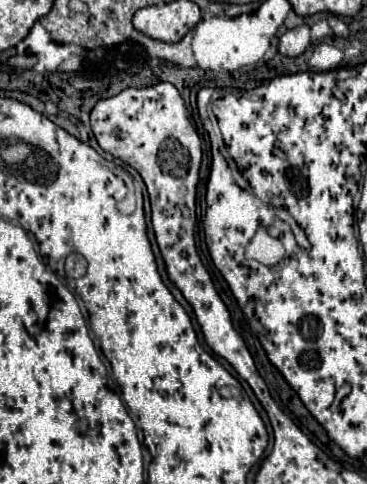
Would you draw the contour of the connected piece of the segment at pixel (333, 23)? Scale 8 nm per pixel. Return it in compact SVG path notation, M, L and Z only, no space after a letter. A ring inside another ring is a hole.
M330 16L330 18L328 18L328 24L330 24L330 28L334 30L334 34L336 34L336 36L342 36L342 38L348 38L348 36L350 36L348 26L346 26L346 24L344 24L340 18Z

